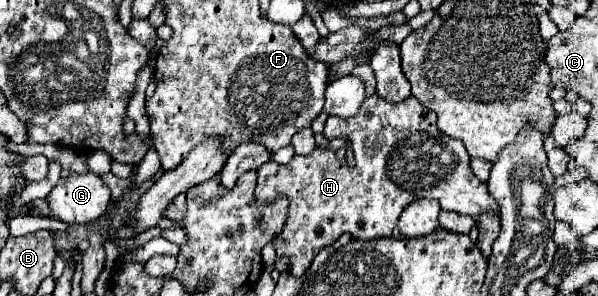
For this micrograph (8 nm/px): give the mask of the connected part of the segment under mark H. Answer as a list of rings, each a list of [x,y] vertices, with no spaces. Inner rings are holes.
[[[376,93],[368,97],[360,109],[360,113],[352,119],[328,117],[324,127],[326,139],[348,139],[354,149],[354,165],[346,159],[338,159],[334,149],[316,147],[310,155],[294,155],[286,165],[276,161],[268,161],[258,169],[258,185],[256,199],[262,203],[272,203],[276,197],[288,199],[288,219],[282,231],[272,239],[278,259],[290,259],[290,273],[294,277],[302,277],[310,267],[314,255],[334,243],[342,233],[350,233],[352,239],[376,239],[390,237],[396,229],[396,221],[400,219],[402,209],[406,209],[412,201],[418,199],[436,199],[444,211],[456,211],[460,215],[468,215],[474,221],[480,219],[482,213],[500,213],[500,205],[488,193],[488,185],[482,183],[470,169],[470,157],[460,139],[452,139],[436,127],[436,113],[420,105],[416,97],[408,97],[408,101],[390,103],[378,97]]]

